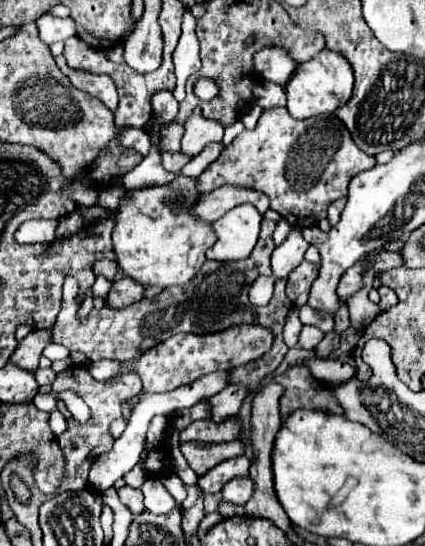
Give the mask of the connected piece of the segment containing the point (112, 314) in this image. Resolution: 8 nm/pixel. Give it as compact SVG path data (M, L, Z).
M266 221L266 225L262 225L262 231L260 231L260 239L252 251L252 255L244 261L206 261L200 269L200 273L186 285L182 287L168 287L164 291L160 291L154 299L144 299L144 301L138 301L126 309L108 309L108 307L102 307L100 311L98 309L92 309L92 313L88 315L86 321L78 321L76 319L76 311L80 309L80 303L76 303L76 295L78 295L78 283L76 279L72 277L66 277L64 279L64 291L62 291L62 311L58 315L58 321L54 325L54 343L58 345L64 345L66 349L76 349L76 351L84 351L88 359L136 359L136 355L142 355L144 351L152 349L154 343L158 343L156 339L148 339L148 337L172 337L176 333L198 333L198 335L206 335L206 333L216 333L216 331L224 331L228 327L234 327L234 325L264 325L264 327L270 327L274 331L274 337L278 341L278 349L272 349L268 353L268 357L262 357L254 363L248 363L244 369L232 369L230 371L230 383L232 385L242 385L246 387L250 393L256 393L264 383L266 383L266 377L270 379L272 373L276 371L276 367L282 363L284 355L288 353L288 347L282 339L282 329L284 329L284 323L286 323L286 315L288 311L292 309L292 301L286 297L286 281L284 279L278 279L276 281L276 291L274 291L274 297L272 301L266 305L266 307L254 307L250 305L248 301L248 289L250 285L254 283L254 279L258 275L272 275L272 269L270 269L270 255L274 251L274 239L272 239L272 233L274 233L274 227L276 227L276 221Z

